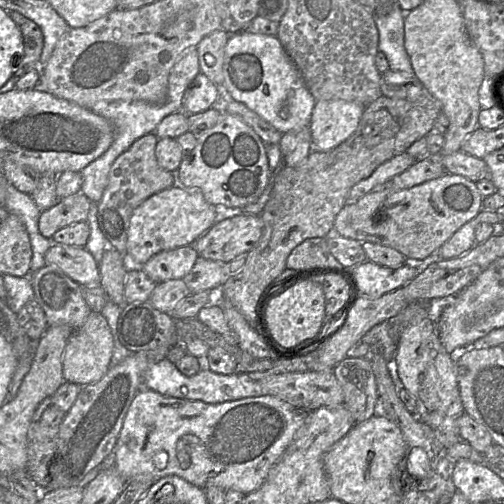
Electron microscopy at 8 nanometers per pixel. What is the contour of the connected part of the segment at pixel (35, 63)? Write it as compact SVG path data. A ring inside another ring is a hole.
M27 20L19 26L24 42L22 58L13 58L13 65L17 69L11 77L21 77L34 67L39 67L39 61L44 45L41 28L34 21Z

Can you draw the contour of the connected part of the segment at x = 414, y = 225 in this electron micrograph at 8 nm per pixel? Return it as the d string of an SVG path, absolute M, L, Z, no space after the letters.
M445 173L407 189L372 190L357 202L343 206L335 218L333 230L361 243L373 242L391 247L403 254L409 262L420 262L434 254L459 228L476 217L483 208L483 198L473 181L461 175Z

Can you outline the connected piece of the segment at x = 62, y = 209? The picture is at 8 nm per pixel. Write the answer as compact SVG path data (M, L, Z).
M82 192L75 193L71 196L65 197L62 200L59 200L55 206L40 212L38 224L40 233L44 237L50 239L61 228L77 222L87 221L90 203L91 201L89 198Z

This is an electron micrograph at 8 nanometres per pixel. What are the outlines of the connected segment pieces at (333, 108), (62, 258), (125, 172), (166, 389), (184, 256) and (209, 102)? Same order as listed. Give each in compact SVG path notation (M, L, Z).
M345 100L316 101L310 121L313 151L330 151L346 141L358 128L365 107Z
M51 245L45 254L46 265L58 266L80 286L99 286L99 264L85 247Z
M155 133L146 134L136 140L125 152L116 158L110 168L107 187L102 198L97 203L99 228L109 241L109 246L117 249L123 257L127 254L127 233L133 210L151 195L175 184L174 174L162 168L156 159L155 149L157 141L158 138Z
M163 359L148 369L143 379L143 388L153 390L163 396L202 401L217 404L239 400L247 397L264 395L259 381L252 380L247 374L234 373L223 375L211 371L203 365L201 370L193 376L183 375L168 359Z
M193 245L182 246L173 250L161 251L152 256L141 267L141 270L154 282L161 283L172 279L184 278L193 268L199 255Z
M200 72L184 92L183 111L196 114L214 107L219 101L219 86Z

